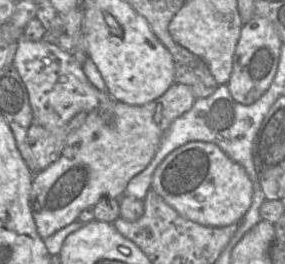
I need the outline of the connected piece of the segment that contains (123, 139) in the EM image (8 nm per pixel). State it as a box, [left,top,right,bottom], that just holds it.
[30,82,196,239]

